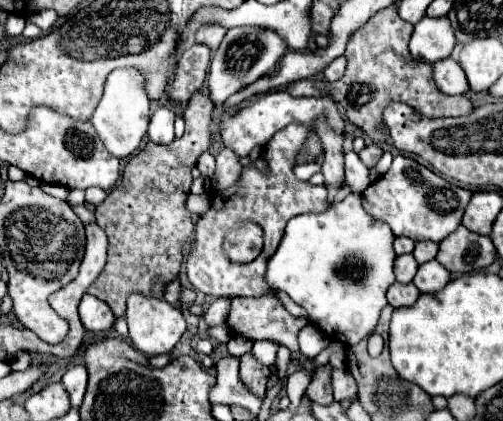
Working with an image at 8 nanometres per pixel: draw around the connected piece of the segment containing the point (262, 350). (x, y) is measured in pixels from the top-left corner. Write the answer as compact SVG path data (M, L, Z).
M254 341L252 347L252 355L264 365L272 365L276 361L276 351L278 351L278 343L270 343L270 341Z

